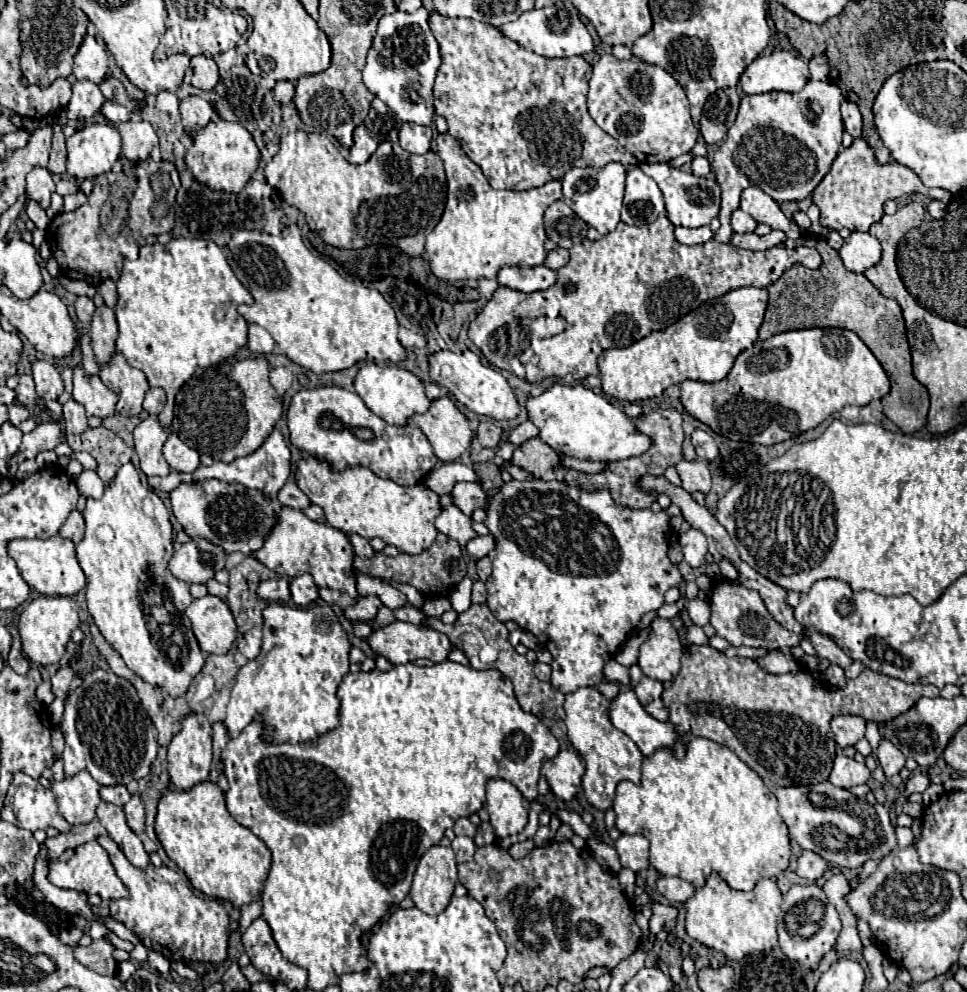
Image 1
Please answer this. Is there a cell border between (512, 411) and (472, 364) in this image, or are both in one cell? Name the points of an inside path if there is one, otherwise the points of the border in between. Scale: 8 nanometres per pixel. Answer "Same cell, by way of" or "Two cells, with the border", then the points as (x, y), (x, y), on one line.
Same cell, by way of (510, 405), (498, 386)

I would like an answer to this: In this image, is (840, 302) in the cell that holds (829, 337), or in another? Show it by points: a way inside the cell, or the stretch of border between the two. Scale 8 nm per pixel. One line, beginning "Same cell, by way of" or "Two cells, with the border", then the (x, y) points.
Two cells, with the border (775, 336), (790, 330), (827, 327), (843, 328), (855, 332), (879, 361)

